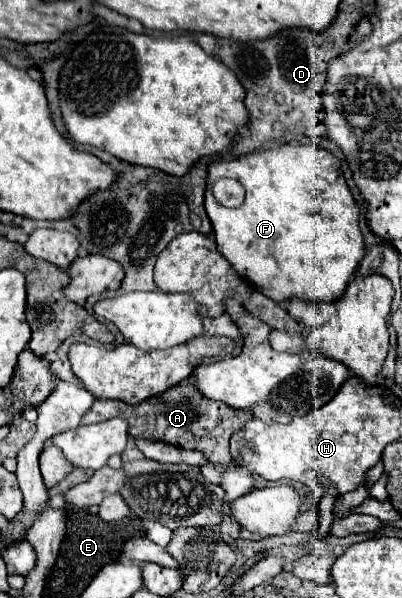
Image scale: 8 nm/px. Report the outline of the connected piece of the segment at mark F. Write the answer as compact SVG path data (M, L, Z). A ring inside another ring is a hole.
M280 144L260 148L234 160L220 160L208 166L206 180L206 214L212 222L214 238L220 252L234 266L234 270L256 284L268 298L276 302L290 300L292 296L308 300L336 300L344 294L358 262L364 256L364 240L358 230L358 206L340 174L338 158L316 146ZM218 178L236 178L246 188L246 200L238 208L226 208L212 196L212 184Z

